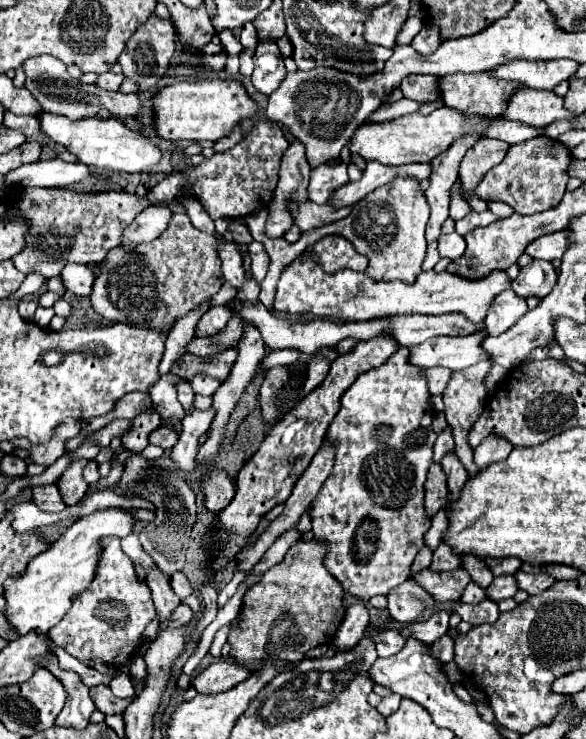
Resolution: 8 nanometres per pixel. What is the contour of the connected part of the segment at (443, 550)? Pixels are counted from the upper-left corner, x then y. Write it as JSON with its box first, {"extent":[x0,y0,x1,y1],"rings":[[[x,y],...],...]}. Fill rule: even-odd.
{"extent":[430,542,462,572],"rings":[[[442,542],[436,550],[434,550],[434,558],[430,564],[430,570],[438,570],[438,572],[446,572],[446,570],[456,570],[462,566],[460,556],[452,550],[452,546],[448,546],[446,542]]]}

